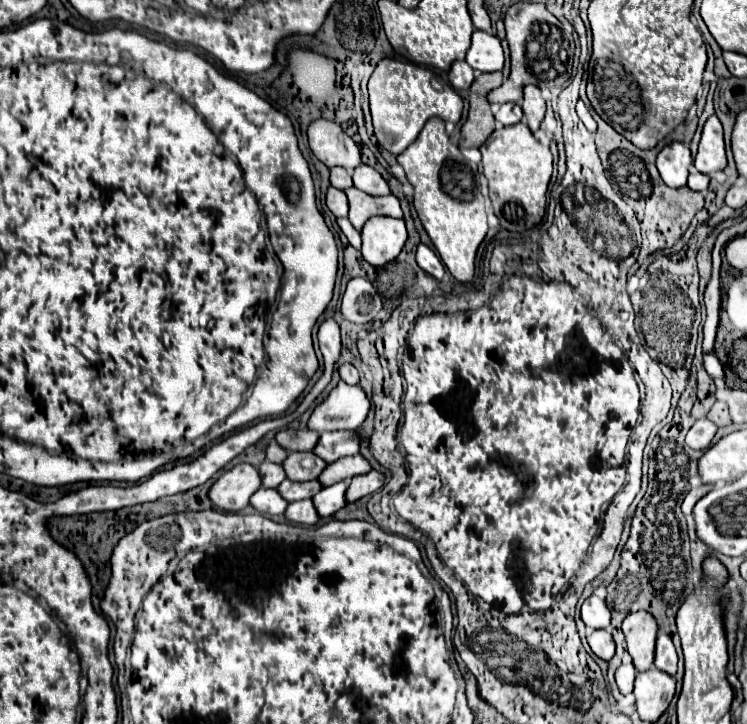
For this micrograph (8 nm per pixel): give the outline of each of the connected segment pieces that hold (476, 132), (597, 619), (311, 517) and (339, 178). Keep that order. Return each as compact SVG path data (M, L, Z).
M502 72L478 74L470 86L470 110L468 118L462 126L462 146L464 148L480 148L486 138L494 132L494 114L490 112L490 104L486 94L502 84Z
M590 596L584 600L582 604L582 620L588 628L608 628L610 626L610 610L606 608L604 600L600 600L598 596Z
M300 500L300 502L292 502L292 504L288 504L284 516L286 516L292 524L314 526L314 524L320 522L320 514L316 512L312 500Z
M336 166L336 168L330 170L330 182L332 182L334 188L338 188L338 190L346 190L346 188L352 186L352 176L350 176L350 172L348 172L346 168Z

